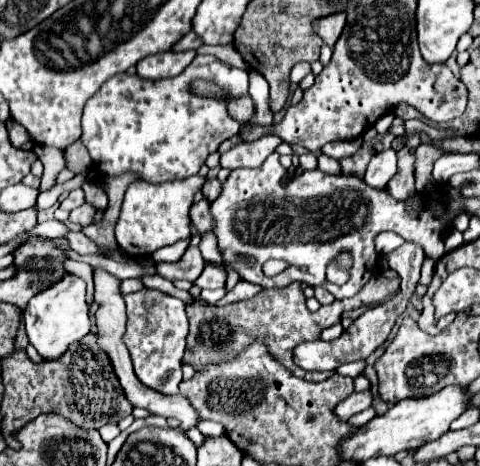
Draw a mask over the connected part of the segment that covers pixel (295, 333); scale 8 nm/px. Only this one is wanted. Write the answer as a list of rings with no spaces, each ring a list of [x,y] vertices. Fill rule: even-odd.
[[[397,275],[395,279],[387,277],[371,277],[367,285],[351,298],[344,298],[341,301],[333,301],[331,305],[323,305],[319,311],[311,313],[305,307],[305,295],[303,289],[297,283],[291,283],[283,289],[263,289],[249,301],[239,301],[239,303],[229,303],[223,307],[203,307],[201,303],[193,301],[187,305],[187,317],[189,317],[189,335],[187,335],[187,349],[183,355],[183,365],[191,365],[197,373],[203,371],[211,363],[219,361],[231,361],[237,359],[251,343],[259,341],[267,347],[269,355],[279,361],[283,367],[287,367],[295,377],[301,377],[305,381],[323,381],[331,377],[333,373],[327,371],[303,371],[293,363],[293,347],[301,341],[311,341],[319,339],[321,329],[331,327],[341,321],[341,313],[375,305],[399,291],[401,277]]]

